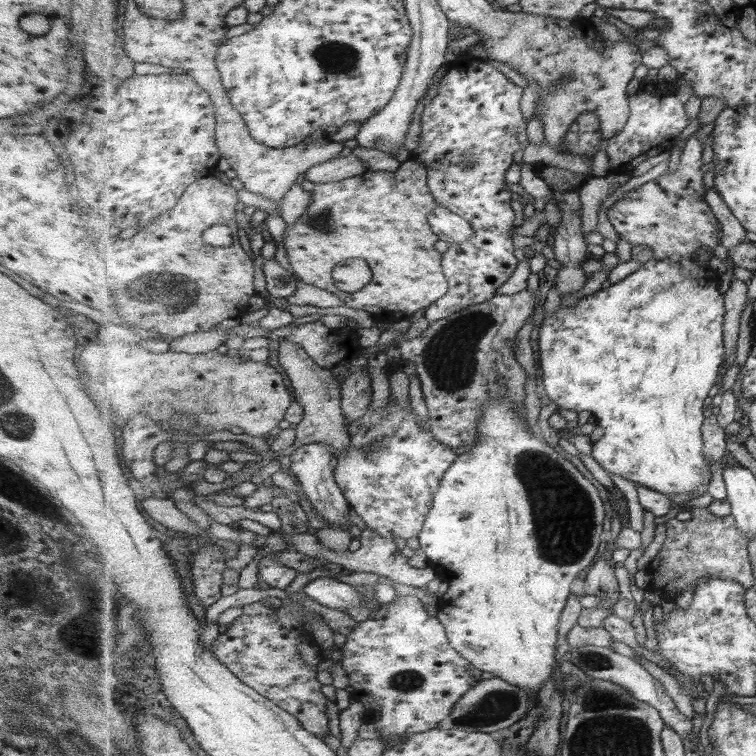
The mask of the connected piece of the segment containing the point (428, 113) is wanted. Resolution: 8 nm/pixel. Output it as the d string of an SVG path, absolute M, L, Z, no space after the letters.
M464 56L457 59L441 79L439 94L424 107L422 113L422 140L411 153L411 158L427 165L431 192L440 206L451 209L474 226L476 235L467 242L451 244L443 254L443 270L446 273L449 292L424 312L430 323L447 318L472 304L481 304L495 296L495 290L503 286L517 268L512 228L515 227L515 210L511 206L511 190L505 183L505 172L515 162L515 152L529 146L528 121L521 112L523 88L511 82L501 70L486 64L484 59Z

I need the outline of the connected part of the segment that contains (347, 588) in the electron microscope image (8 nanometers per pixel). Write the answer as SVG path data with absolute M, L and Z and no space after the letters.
M318 577L310 580L302 592L319 604L338 610L366 603L364 596L356 587L333 577Z

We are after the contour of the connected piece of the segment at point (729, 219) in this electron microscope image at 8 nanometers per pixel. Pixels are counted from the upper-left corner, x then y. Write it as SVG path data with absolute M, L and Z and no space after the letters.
M713 187L705 191L703 200L709 204L709 208L713 210L717 222L720 224L721 237L719 243L726 249L730 250L736 244L745 240L747 231L741 222L732 214L728 206L725 205L718 191Z

